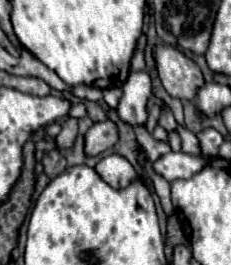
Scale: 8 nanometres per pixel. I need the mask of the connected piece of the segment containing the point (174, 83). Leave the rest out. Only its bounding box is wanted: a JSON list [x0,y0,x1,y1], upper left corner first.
[156,46,204,100]

